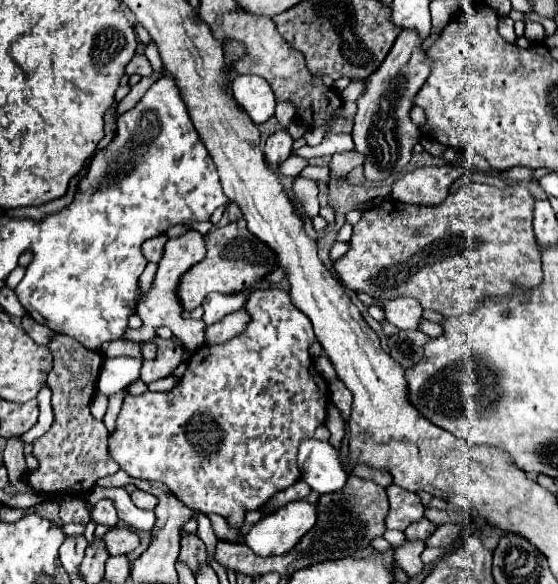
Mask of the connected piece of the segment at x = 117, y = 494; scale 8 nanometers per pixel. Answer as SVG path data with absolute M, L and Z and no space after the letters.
M94 485L94 489L90 491L90 503L96 505L102 499L110 499L114 503L120 521L124 521L128 527L134 527L140 531L150 531L156 523L154 511L138 509L132 502L130 495L126 493L126 489L122 489L122 487L104 489L104 487Z

